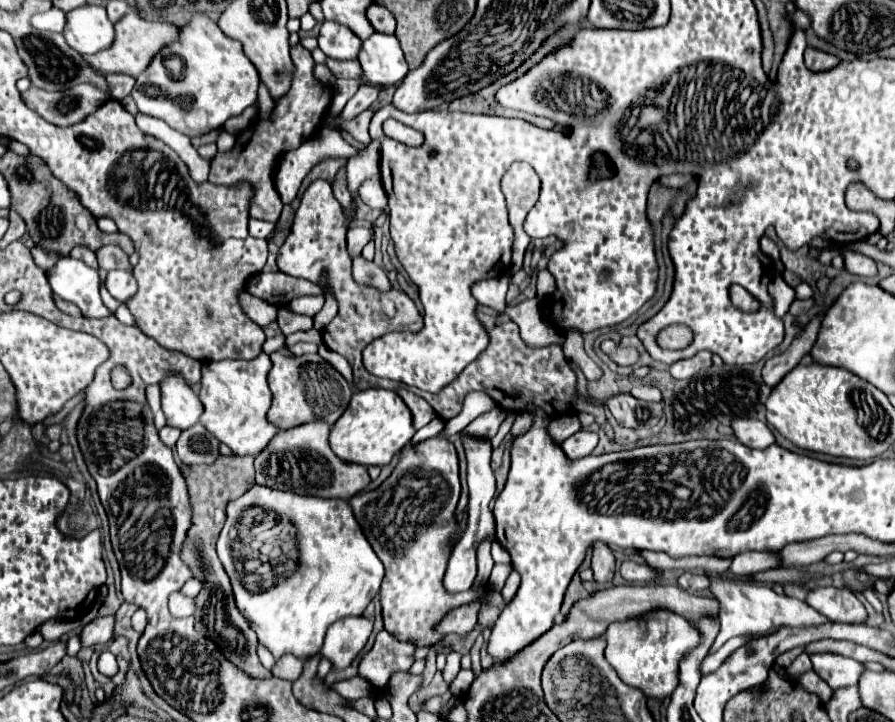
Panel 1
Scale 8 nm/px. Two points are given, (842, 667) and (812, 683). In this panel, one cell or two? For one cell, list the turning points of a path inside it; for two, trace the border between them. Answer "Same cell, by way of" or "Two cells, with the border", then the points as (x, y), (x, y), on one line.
Two cells, with the border (813, 671), (816, 674), (818, 674), (818, 676), (822, 678), (822, 680), (826, 682), (826, 684), (830, 686), (830, 688), (833, 691)

